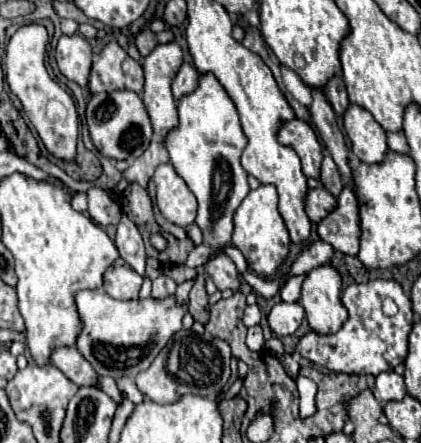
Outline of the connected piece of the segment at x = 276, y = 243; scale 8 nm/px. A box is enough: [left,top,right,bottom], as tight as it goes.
[233,185,291,279]

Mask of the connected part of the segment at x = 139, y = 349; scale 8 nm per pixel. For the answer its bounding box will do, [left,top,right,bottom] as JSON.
[75,291,187,377]

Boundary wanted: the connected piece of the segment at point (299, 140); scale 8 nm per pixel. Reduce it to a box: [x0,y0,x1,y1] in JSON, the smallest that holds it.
[277,117,323,181]

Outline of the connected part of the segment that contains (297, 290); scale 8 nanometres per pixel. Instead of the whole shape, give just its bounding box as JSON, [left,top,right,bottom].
[280,273,307,303]

